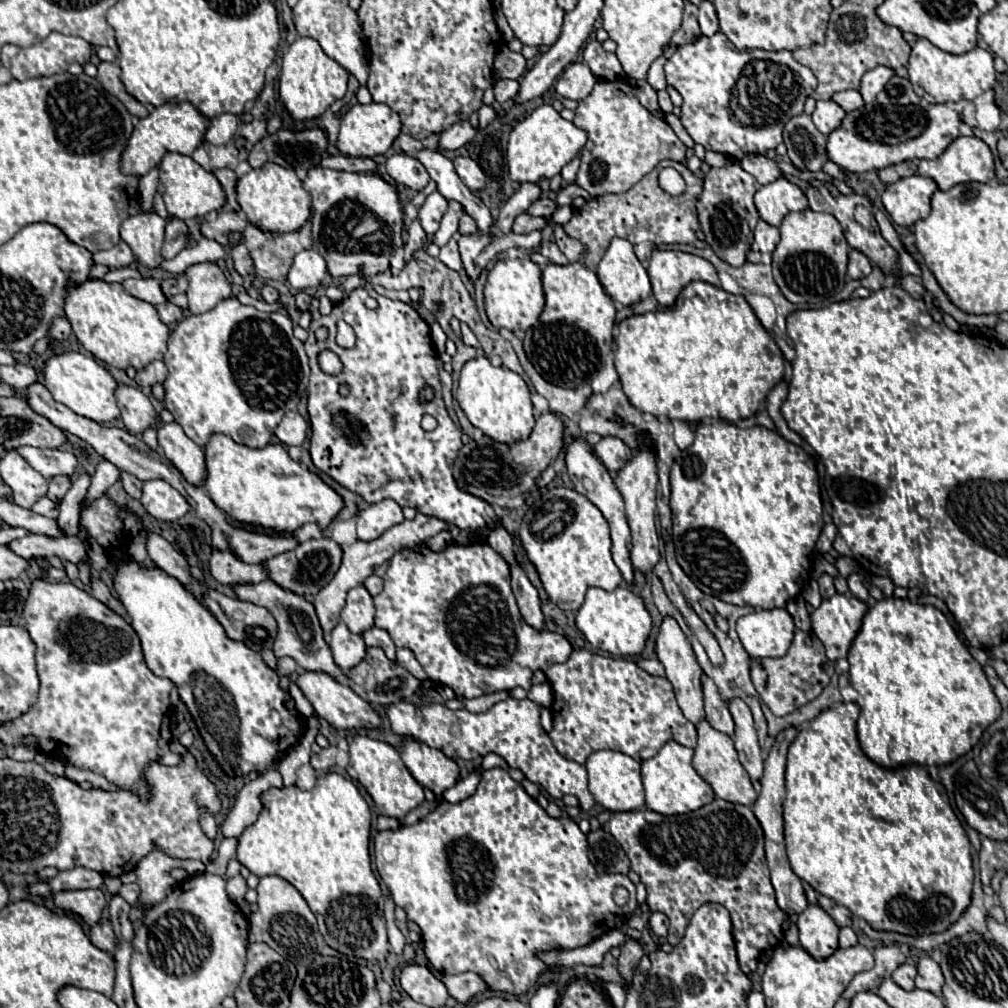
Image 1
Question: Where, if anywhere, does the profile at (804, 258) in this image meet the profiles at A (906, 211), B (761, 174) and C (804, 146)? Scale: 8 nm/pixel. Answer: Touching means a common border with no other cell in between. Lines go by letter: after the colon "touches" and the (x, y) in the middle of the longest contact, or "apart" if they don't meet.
A: apart
B: apart
C: apart

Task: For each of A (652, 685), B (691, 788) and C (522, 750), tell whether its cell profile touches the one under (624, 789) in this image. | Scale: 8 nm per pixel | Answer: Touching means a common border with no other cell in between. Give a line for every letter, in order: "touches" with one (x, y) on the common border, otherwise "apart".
A: touches (615, 750)
B: touches (642, 784)
C: touches (587, 784)

